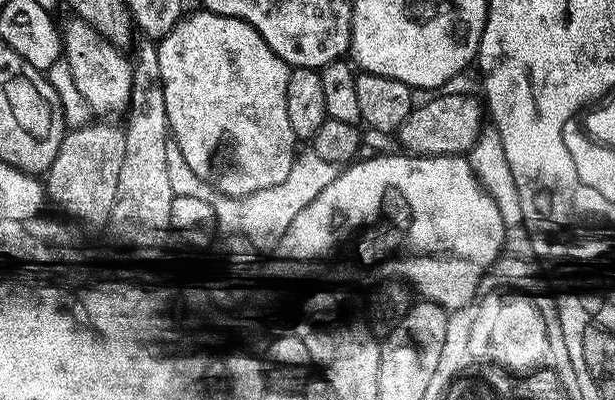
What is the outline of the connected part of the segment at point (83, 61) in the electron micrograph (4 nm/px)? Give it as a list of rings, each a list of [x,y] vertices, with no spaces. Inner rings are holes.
[[[72,19],[63,25],[63,60],[71,67],[75,87],[79,87],[83,99],[87,99],[90,114],[103,117],[109,113],[121,113],[130,108],[134,99],[134,73],[129,71],[122,53],[116,46],[104,41],[87,22]]]

